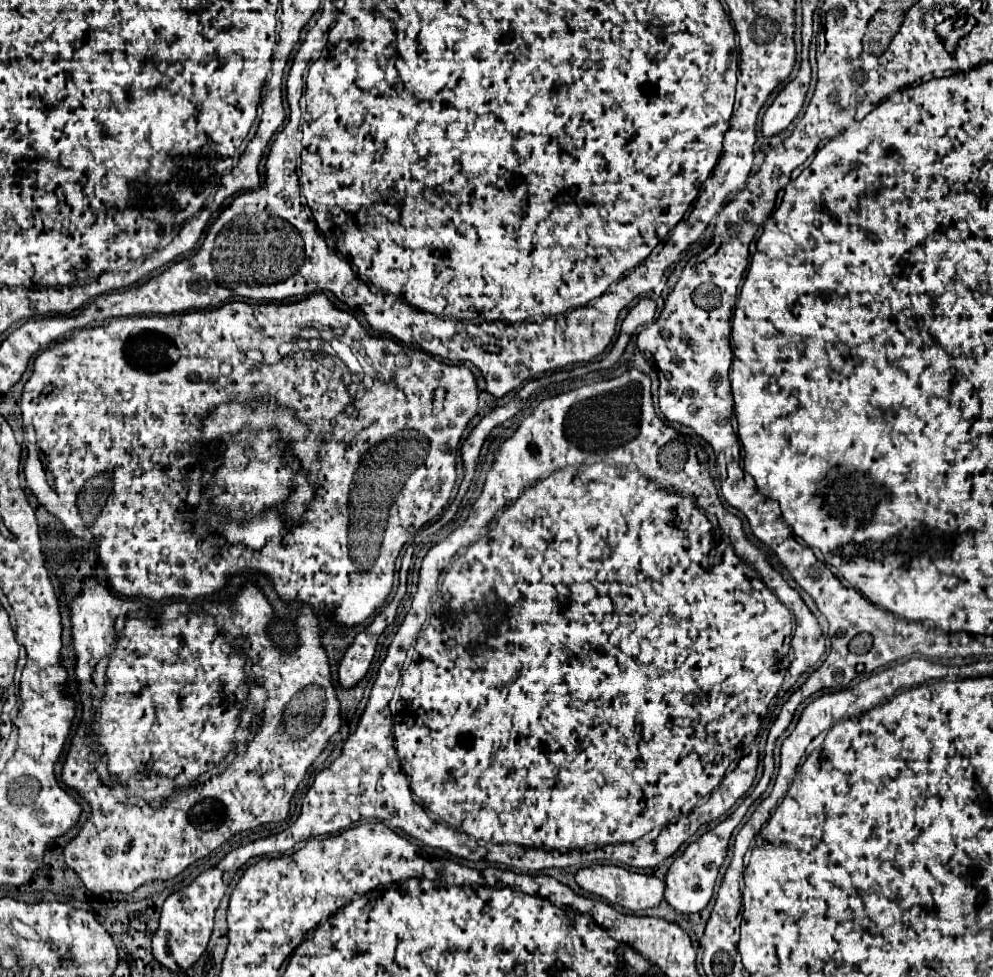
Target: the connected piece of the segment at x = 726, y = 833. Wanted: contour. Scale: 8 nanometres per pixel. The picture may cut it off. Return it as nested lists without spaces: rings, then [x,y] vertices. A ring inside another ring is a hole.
[[[749,795],[733,813],[731,817],[727,817],[725,821],[721,821],[715,829],[707,831],[705,835],[699,837],[699,841],[691,843],[681,857],[677,857],[673,861],[673,865],[667,871],[667,881],[665,881],[665,899],[669,901],[669,905],[673,909],[677,909],[679,913],[699,913],[701,909],[705,909],[705,905],[709,903],[711,895],[713,895],[715,888],[715,879],[719,873],[719,867],[725,861],[727,855],[727,847],[729,847],[729,839],[733,829],[741,823],[743,815],[747,813],[749,805],[753,803],[755,795]]]

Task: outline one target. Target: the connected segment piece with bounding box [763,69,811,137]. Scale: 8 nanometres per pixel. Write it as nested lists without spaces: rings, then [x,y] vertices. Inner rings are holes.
[[[799,69],[797,77],[779,91],[779,95],[775,97],[775,101],[765,111],[765,117],[763,117],[763,135],[765,137],[781,133],[797,117],[797,113],[803,107],[809,83],[811,83],[809,69]]]

